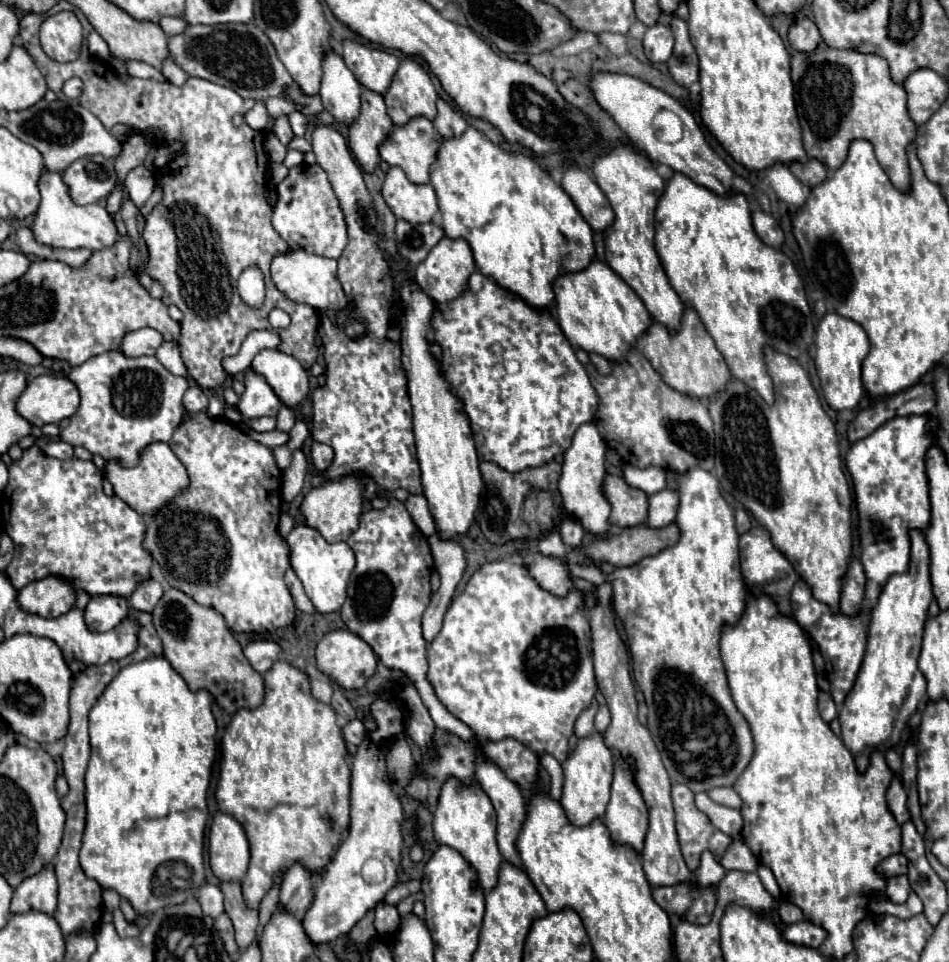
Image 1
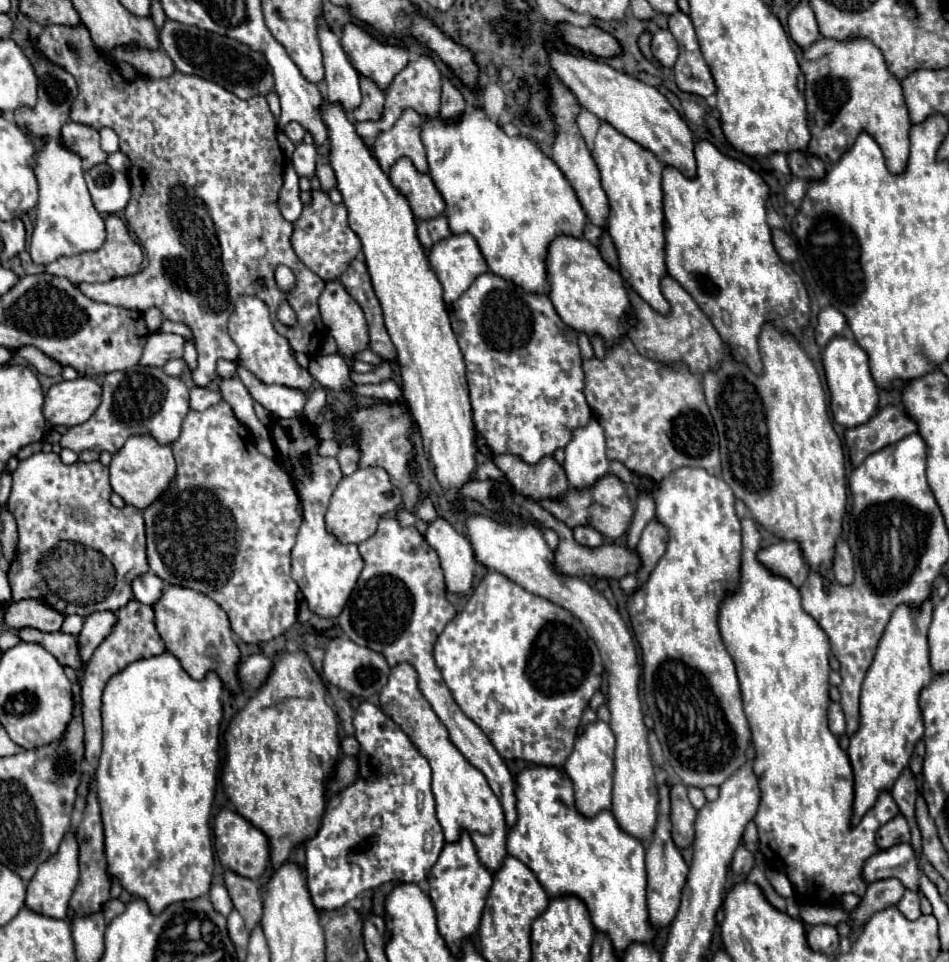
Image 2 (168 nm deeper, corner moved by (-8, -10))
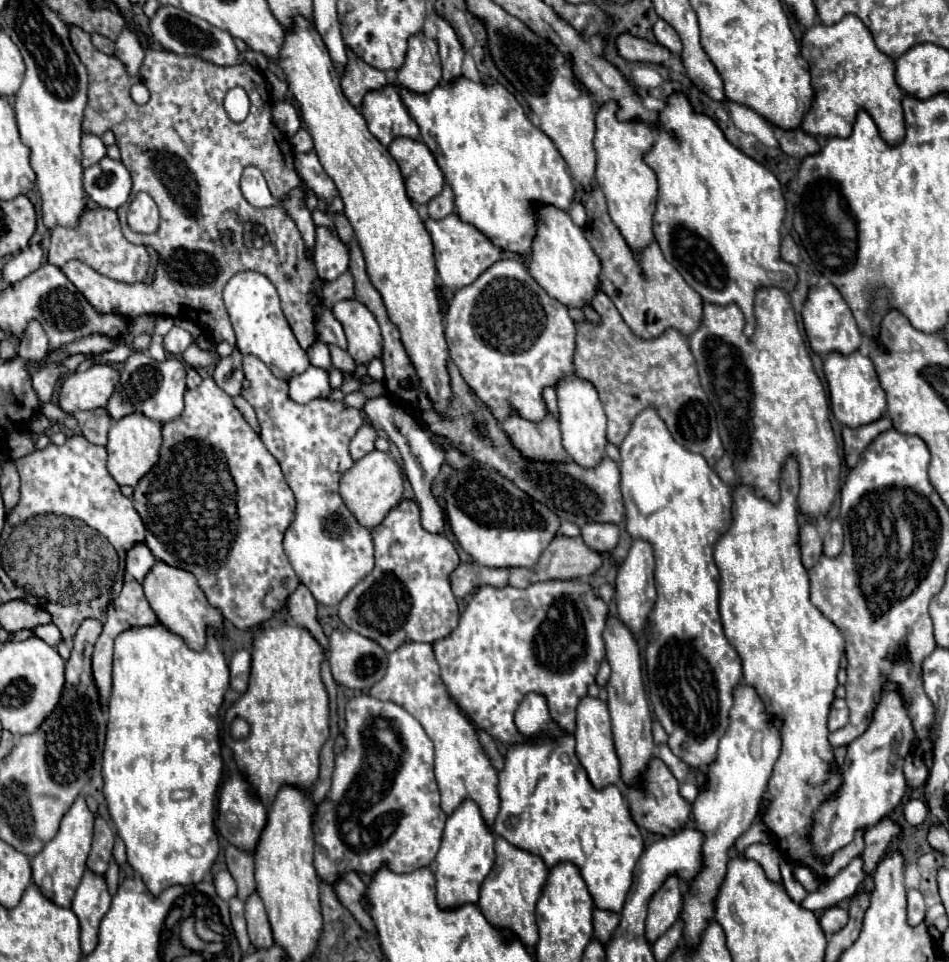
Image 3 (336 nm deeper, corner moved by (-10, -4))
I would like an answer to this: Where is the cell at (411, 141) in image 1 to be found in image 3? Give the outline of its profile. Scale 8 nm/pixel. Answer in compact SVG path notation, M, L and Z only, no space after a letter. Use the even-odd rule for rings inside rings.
M383 87L379 91L369 91L363 97L361 113L367 119L369 131L381 141L381 145L389 145L395 137L419 137L419 127L407 113L401 103L397 87Z

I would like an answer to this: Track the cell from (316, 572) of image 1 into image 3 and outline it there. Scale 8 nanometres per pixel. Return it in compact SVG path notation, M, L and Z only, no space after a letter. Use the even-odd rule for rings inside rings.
M255 355L243 357L243 373L251 381L249 389L243 389L241 395L251 403L257 413L257 423L261 427L261 439L271 455L279 461L285 481L295 493L297 509L295 519L291 521L289 529L285 531L283 549L289 557L299 581L313 593L317 603L321 605L339 605L339 601L363 579L363 575L371 573L373 567L373 539L371 531L351 515L345 501L339 495L339 479L347 469L353 467L353 459L349 455L349 441L361 427L363 419L361 413L353 407L347 407L343 401L329 401L329 399L313 399L311 403L299 405L289 397L289 383L277 379L271 369Z

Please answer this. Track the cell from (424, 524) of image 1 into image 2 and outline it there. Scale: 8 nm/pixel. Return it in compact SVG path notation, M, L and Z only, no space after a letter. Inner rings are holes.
M367 467L367 469L357 469L355 473L347 475L341 479L341 483L337 485L337 489L331 495L331 503L325 515L325 523L329 533L333 533L333 537L337 537L337 541L341 541L343 545L347 543L363 543L365 539L369 539L375 529L377 529L377 521L381 519L381 515L399 509L403 503L401 499L401 491L389 481L389 475L385 473L385 469L381 467Z

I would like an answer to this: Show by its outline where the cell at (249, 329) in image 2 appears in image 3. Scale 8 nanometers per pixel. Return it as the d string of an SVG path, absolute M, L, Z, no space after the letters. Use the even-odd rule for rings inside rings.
M245 271L237 273L223 291L225 307L231 315L233 329L237 335L237 347L243 355L255 355L259 357L275 377L279 379L291 379L299 373L303 373L311 363L307 359L307 353L297 343L279 303L279 295L275 285L261 273Z

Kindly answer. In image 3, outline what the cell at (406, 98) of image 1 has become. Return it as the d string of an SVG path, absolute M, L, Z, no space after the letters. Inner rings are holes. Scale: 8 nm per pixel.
M425 33L411 35L403 67L399 69L397 87L407 87L415 93L427 93L441 81L441 61L437 41Z

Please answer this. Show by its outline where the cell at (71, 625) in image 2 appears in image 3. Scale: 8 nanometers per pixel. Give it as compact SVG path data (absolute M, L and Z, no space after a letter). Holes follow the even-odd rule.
M49 623L49 625L41 625L35 629L35 635L43 641L47 641L51 647L57 647L57 643L61 641L61 631L57 629L57 625Z

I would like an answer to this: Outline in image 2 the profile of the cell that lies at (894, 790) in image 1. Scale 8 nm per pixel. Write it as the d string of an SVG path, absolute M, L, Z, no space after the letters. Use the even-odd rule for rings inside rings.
M899 813L897 817L893 817L891 821L887 821L879 831L877 831L877 845L879 849L889 849L897 843L907 843L911 839L909 835L909 825L903 817L903 813Z

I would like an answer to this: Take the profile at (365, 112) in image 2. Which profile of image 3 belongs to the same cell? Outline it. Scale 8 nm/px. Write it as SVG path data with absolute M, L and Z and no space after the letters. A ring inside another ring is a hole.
M347 49L347 65L341 71L341 87L347 99L355 105L361 107L363 95L373 89L385 87L385 73L367 65L363 59L359 59L351 49Z

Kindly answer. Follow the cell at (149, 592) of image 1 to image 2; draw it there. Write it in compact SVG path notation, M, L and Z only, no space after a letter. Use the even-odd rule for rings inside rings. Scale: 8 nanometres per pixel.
M147 573L133 581L133 597L149 607L153 607L161 599L163 589L165 589L165 583L153 573Z

